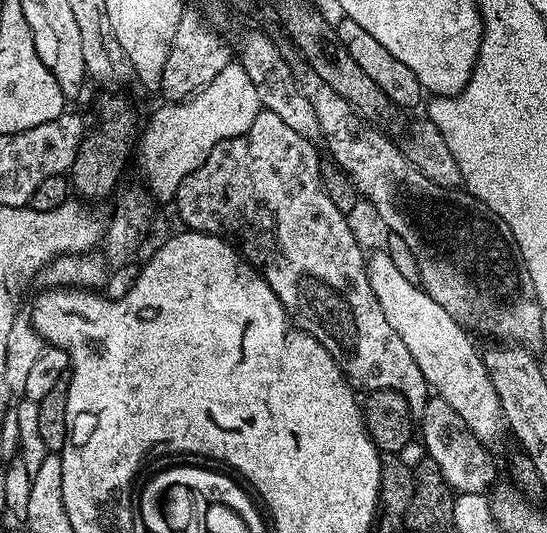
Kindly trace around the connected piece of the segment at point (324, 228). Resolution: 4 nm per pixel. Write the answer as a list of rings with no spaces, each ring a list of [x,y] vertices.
[[[262,110],[245,133],[232,135],[214,146],[209,157],[178,186],[174,205],[191,231],[205,232],[238,246],[240,255],[263,276],[270,290],[278,294],[293,325],[313,336],[357,389],[394,390],[406,398],[413,414],[420,414],[430,399],[428,383],[422,370],[418,370],[418,362],[410,358],[406,342],[402,342],[402,338],[394,334],[394,326],[386,322],[374,290],[370,290],[366,252],[360,249],[348,225],[349,217],[340,212],[326,194],[320,180],[322,159],[316,147],[313,141],[286,126],[278,114]]]

